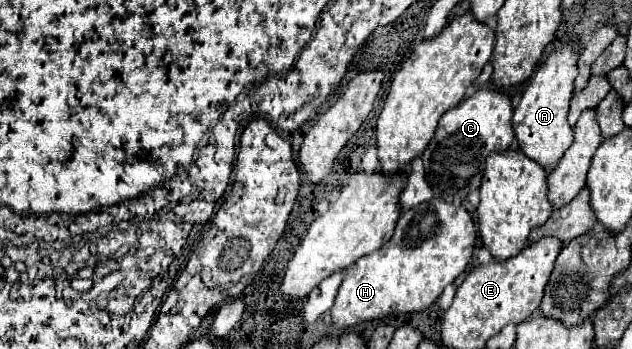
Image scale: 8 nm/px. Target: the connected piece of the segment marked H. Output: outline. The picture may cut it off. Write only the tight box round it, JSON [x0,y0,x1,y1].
[331,199,475,331]

